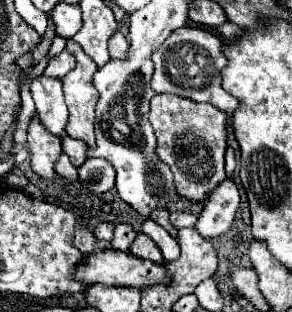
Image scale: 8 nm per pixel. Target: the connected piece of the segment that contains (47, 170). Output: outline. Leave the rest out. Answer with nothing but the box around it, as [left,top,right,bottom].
[28,113,62,179]

